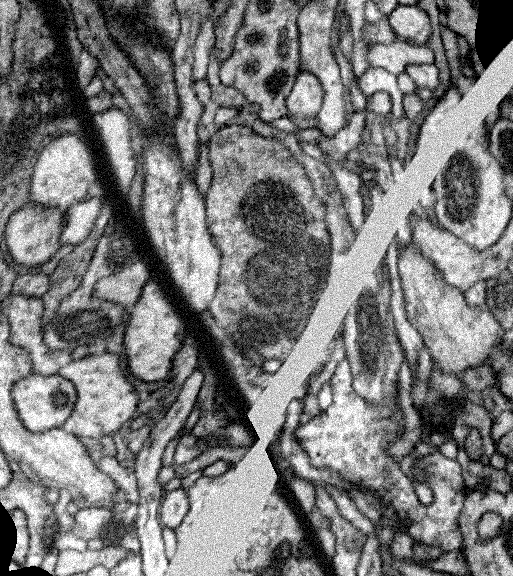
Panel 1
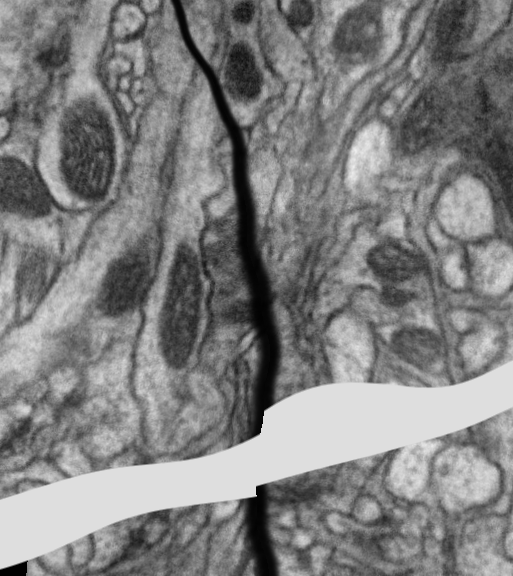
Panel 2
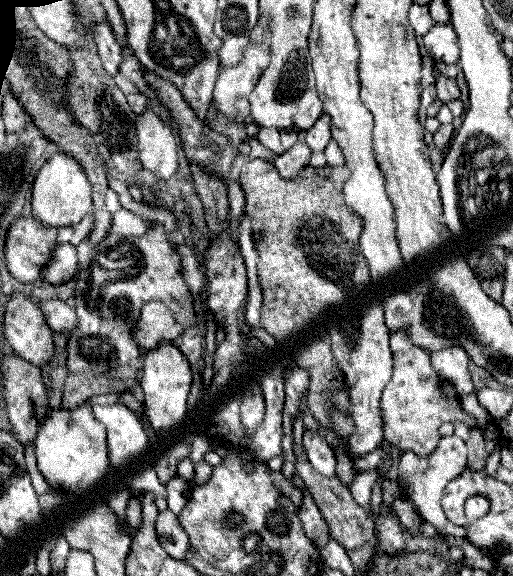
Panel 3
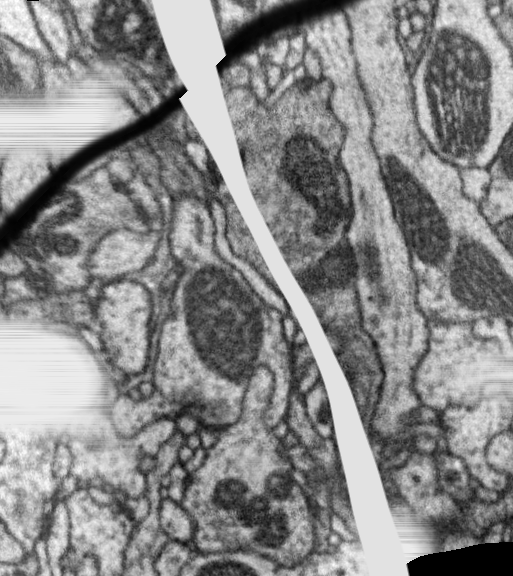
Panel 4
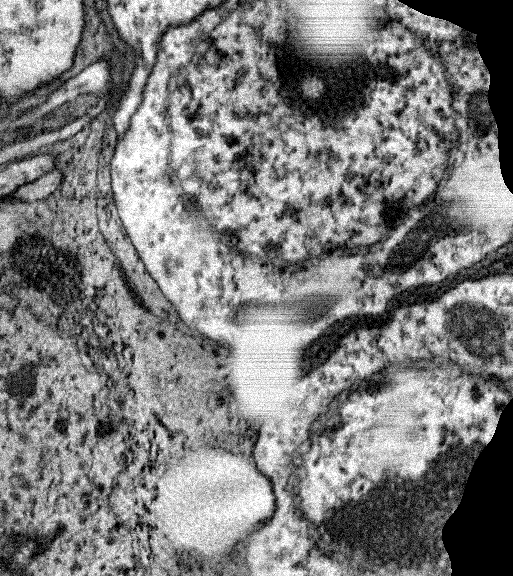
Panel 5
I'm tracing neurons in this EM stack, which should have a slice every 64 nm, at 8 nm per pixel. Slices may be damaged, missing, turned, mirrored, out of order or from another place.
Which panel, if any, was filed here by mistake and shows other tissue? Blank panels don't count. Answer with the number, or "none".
5

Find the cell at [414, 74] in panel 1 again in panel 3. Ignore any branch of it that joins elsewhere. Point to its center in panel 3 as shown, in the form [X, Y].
[447, 89]

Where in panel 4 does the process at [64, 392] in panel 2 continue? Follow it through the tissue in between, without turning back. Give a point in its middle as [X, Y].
[496, 328]

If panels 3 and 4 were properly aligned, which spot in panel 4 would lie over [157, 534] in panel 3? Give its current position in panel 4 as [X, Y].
[157, 517]

